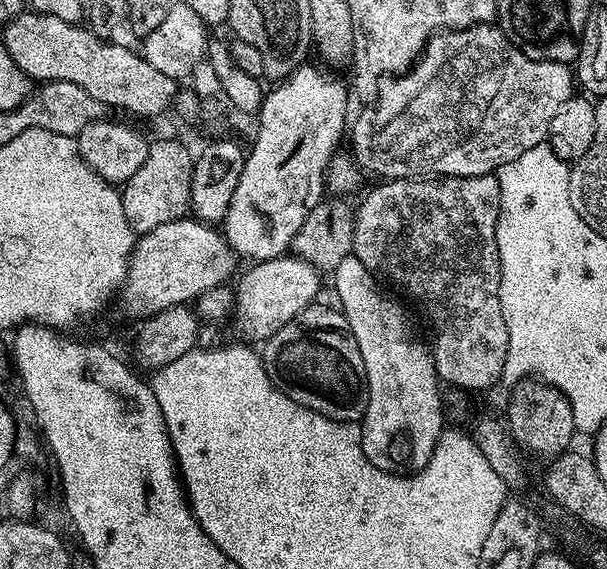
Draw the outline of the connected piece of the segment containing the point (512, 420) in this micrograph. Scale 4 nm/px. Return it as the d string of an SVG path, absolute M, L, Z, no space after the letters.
M521 380L509 398L507 427L522 451L552 460L570 449L575 435L571 404L556 386L540 380Z

